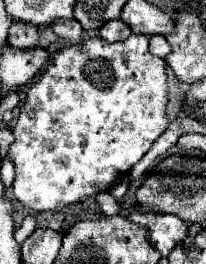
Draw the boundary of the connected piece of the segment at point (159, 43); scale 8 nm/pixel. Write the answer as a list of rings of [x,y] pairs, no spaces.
[[[150,35],[150,53],[158,57],[166,57],[170,53],[170,45],[164,35]]]

